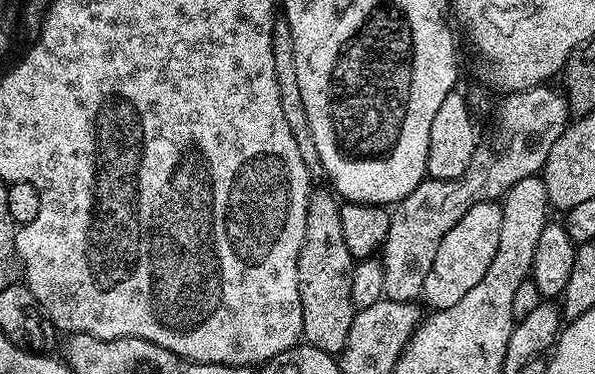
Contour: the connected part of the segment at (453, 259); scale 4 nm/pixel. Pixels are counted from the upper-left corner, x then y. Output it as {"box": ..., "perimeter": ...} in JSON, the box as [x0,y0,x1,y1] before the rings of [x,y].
{"box":[422,201,501,310],"perimeter":[[[482,201],[465,215],[441,239],[441,247],[437,247],[437,255],[433,258],[433,267],[429,267],[429,275],[425,275],[425,287],[422,300],[431,304],[432,310],[453,307],[453,303],[461,303],[461,298],[481,283],[485,271],[489,271],[489,263],[493,263],[493,255],[497,255],[497,243],[501,240],[501,211],[499,201]]]}

